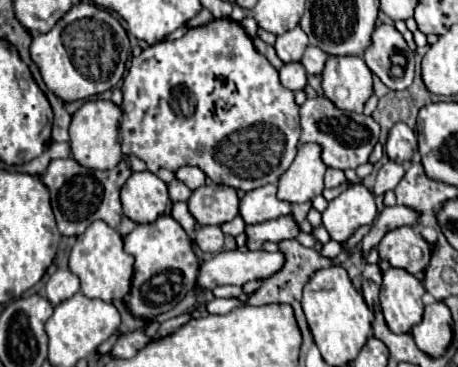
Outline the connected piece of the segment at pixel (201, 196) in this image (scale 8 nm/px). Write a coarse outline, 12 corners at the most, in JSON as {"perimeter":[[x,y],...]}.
{"perimeter":[[195,189],[187,205],[199,225],[221,225],[239,213],[237,191]]}

